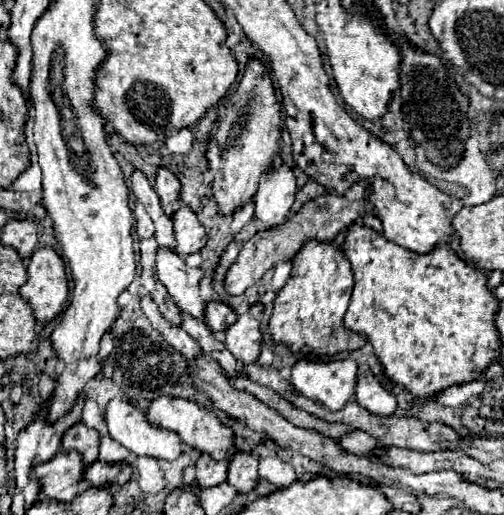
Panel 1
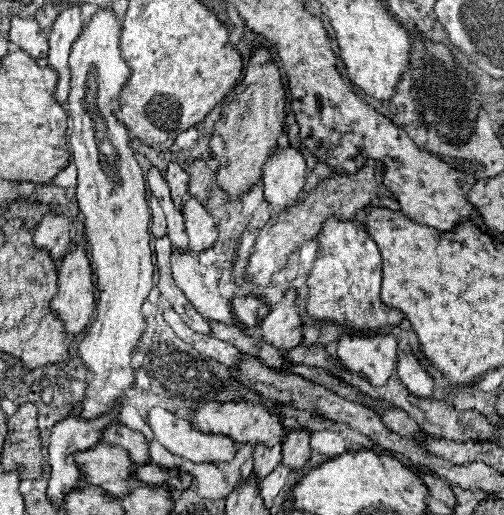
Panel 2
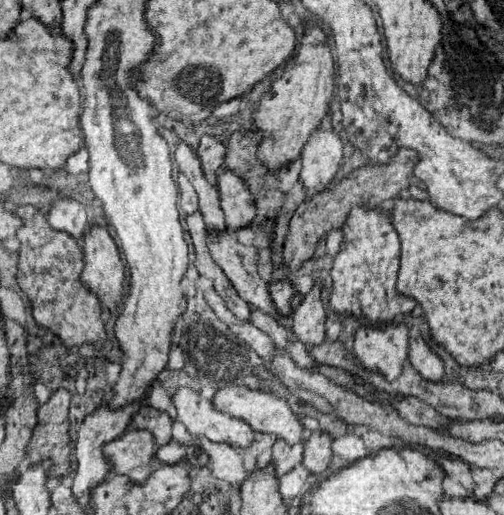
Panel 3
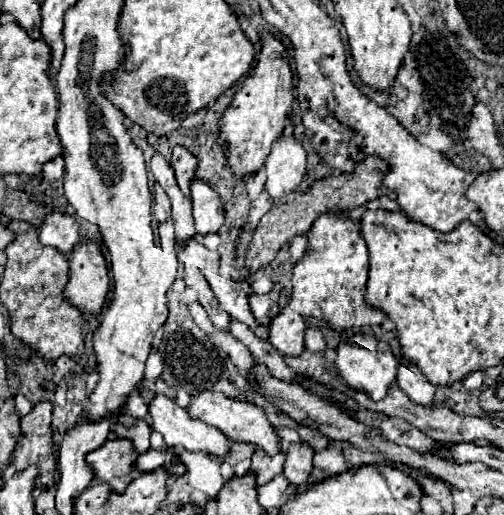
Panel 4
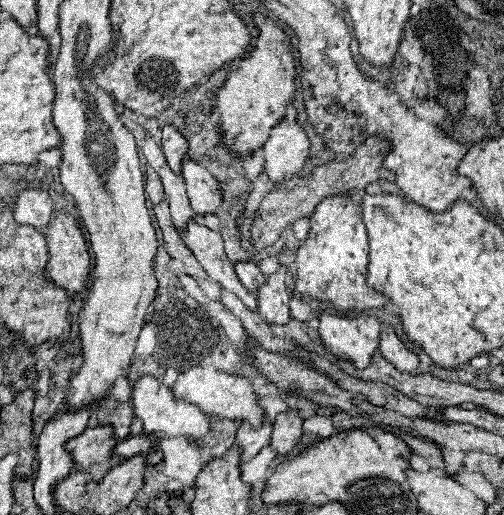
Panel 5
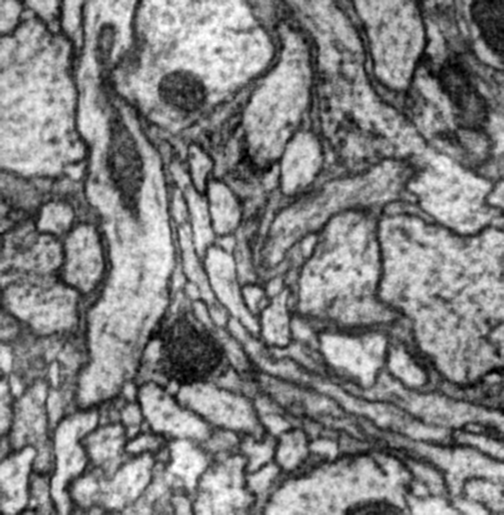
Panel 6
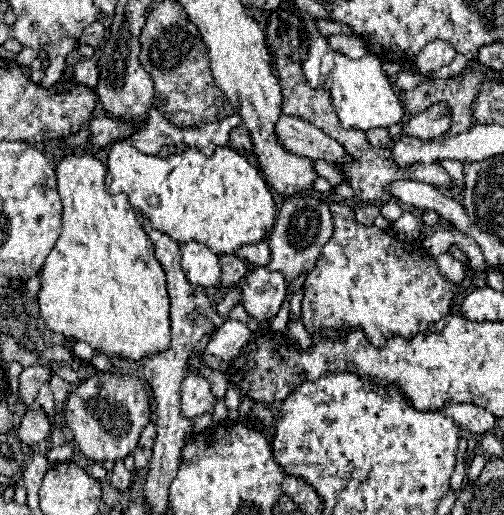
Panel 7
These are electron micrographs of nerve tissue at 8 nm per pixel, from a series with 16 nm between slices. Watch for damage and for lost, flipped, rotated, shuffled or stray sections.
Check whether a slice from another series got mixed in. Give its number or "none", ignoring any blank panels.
7

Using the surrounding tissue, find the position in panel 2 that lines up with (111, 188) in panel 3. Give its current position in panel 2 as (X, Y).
(95, 205)

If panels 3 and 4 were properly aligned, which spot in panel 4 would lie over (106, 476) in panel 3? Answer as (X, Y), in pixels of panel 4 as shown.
(88, 485)

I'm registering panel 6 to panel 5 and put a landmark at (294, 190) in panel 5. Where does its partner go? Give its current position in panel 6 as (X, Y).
(304, 206)

